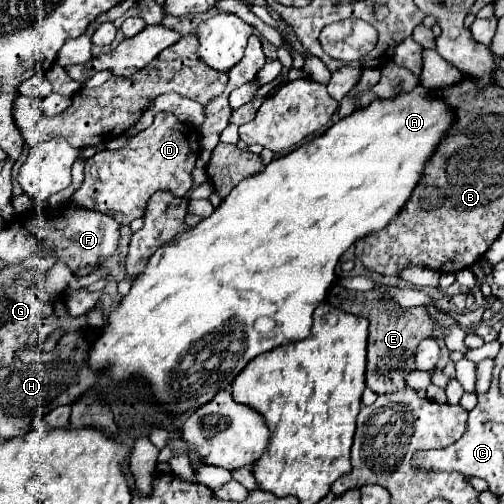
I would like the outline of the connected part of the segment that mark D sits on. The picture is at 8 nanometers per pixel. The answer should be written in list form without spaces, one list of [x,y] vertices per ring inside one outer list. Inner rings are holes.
[[[157,113],[153,119],[153,125],[139,135],[131,137],[123,149],[119,151],[99,151],[85,163],[85,181],[83,187],[75,191],[71,197],[71,205],[91,211],[101,211],[113,219],[117,219],[119,225],[129,225],[133,219],[143,217],[145,205],[149,197],[157,191],[169,191],[175,197],[185,197],[193,189],[193,177],[191,171],[195,167],[195,161],[199,157],[199,143],[197,143],[197,131],[191,125],[181,123],[173,113]]]

